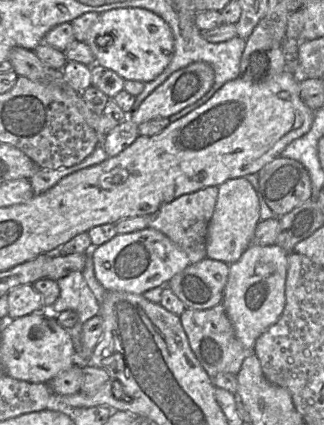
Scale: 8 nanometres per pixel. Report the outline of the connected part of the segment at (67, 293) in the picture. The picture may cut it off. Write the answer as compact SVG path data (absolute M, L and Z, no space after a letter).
M71 272L56 282L60 288L60 295L49 308L51 313L60 314L72 310L77 314L81 324L100 314L100 303L89 288L82 272Z

